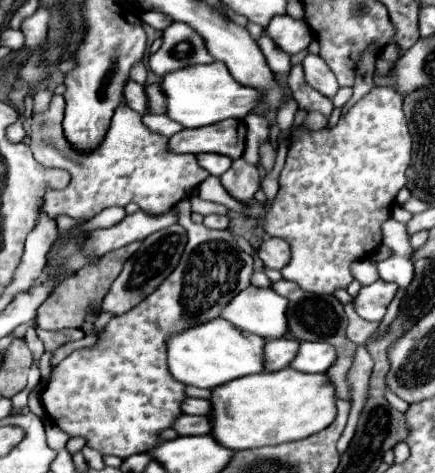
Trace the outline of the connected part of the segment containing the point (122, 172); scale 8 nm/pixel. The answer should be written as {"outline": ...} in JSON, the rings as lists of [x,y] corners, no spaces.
{"outline":[[[53,94],[49,110],[43,116],[35,116],[31,122],[31,152],[35,160],[45,168],[61,168],[71,174],[71,182],[63,190],[47,190],[43,210],[55,218],[57,214],[67,214],[71,218],[89,220],[109,206],[127,206],[129,202],[139,204],[141,210],[159,214],[173,208],[179,200],[185,200],[193,190],[209,176],[197,164],[195,154],[173,154],[167,150],[167,138],[147,132],[141,122],[141,114],[121,104],[111,118],[111,128],[93,154],[79,156],[65,142],[61,120],[63,120],[65,100]]]}

